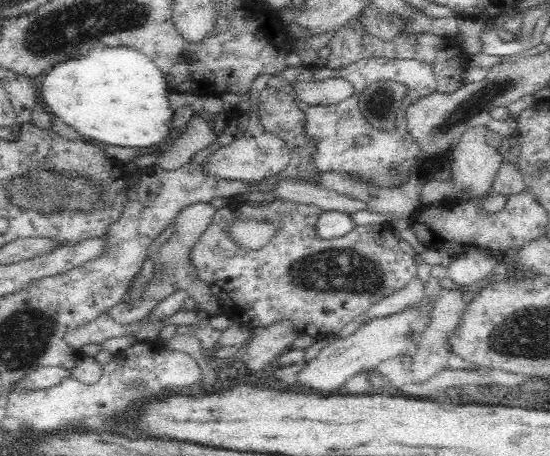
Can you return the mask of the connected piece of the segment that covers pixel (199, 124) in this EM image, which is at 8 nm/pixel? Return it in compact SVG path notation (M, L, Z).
M201 112L193 115L186 123L186 129L177 137L166 152L157 157L156 165L164 170L173 171L189 163L192 155L207 147L217 138L213 128L213 118L205 118Z

